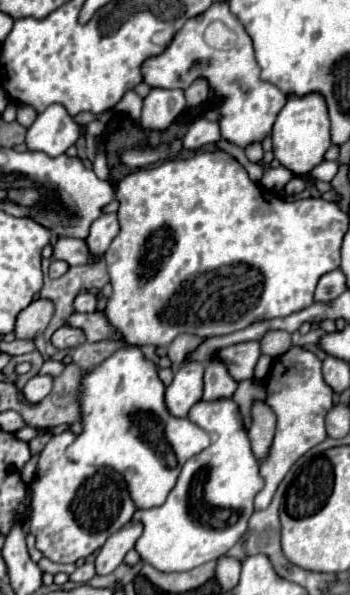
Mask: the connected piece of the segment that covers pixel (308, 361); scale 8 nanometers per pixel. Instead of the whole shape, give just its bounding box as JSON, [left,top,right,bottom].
[254,346,334,510]

